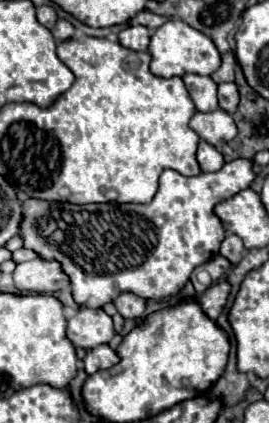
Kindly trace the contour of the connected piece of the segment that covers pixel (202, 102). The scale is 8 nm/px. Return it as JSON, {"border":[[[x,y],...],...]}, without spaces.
{"border":[[[185,75],[183,83],[197,107],[197,111],[215,111],[219,109],[217,105],[217,85],[211,77],[203,77],[203,75]]]}

